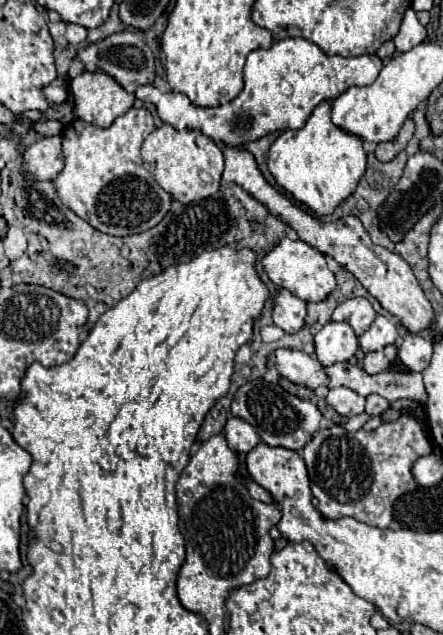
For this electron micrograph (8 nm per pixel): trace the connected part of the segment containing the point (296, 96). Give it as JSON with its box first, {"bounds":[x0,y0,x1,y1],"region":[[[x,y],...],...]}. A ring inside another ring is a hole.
{"bounds":[136,39,382,147],"region":[[[282,39],[268,49],[250,51],[244,65],[244,89],[236,99],[220,107],[196,107],[184,93],[162,93],[154,85],[136,89],[140,101],[150,101],[158,109],[158,117],[178,131],[200,131],[218,145],[244,147],[274,131],[300,129],[314,107],[322,101],[336,99],[354,85],[370,85],[378,77],[382,61],[376,55],[340,57],[326,55],[320,47],[306,39]]]}

